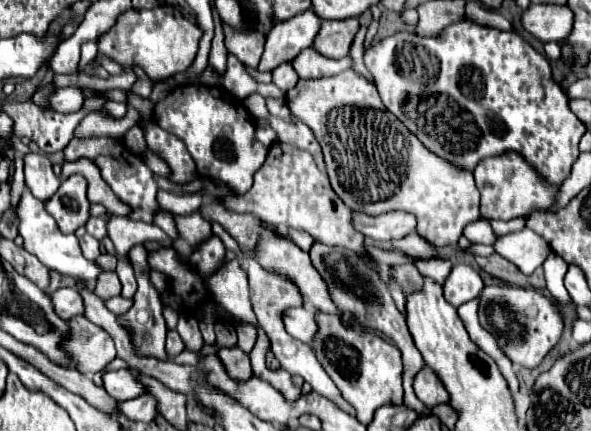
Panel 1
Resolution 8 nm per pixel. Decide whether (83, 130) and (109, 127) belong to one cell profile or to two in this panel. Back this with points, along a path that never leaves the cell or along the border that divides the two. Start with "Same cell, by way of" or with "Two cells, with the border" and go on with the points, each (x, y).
Same cell, by way of (96, 129)

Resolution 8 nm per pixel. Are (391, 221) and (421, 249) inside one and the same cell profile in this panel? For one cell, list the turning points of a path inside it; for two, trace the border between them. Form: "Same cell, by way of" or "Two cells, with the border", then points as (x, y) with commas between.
Two cells, with the border (389, 243), (394, 240), (405, 238), (406, 236), (408, 236), (408, 234), (417, 231)

